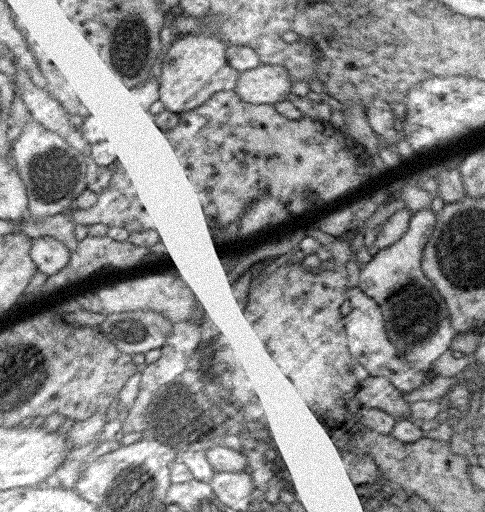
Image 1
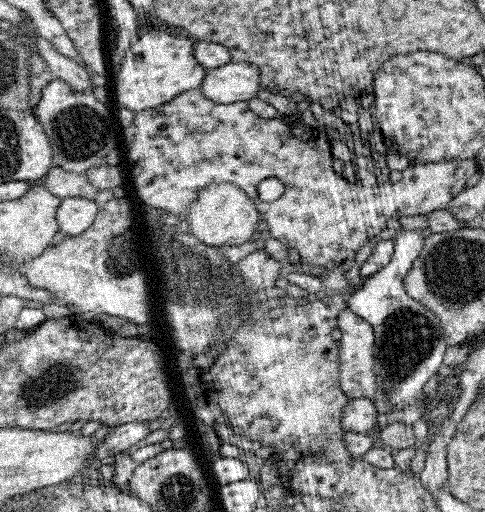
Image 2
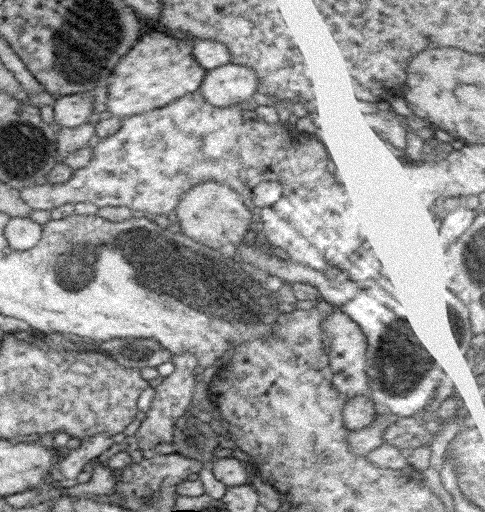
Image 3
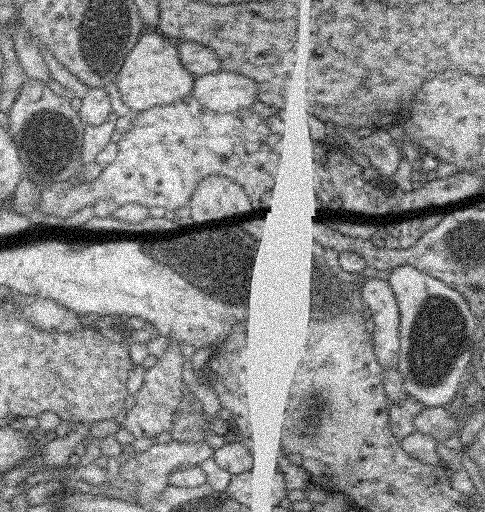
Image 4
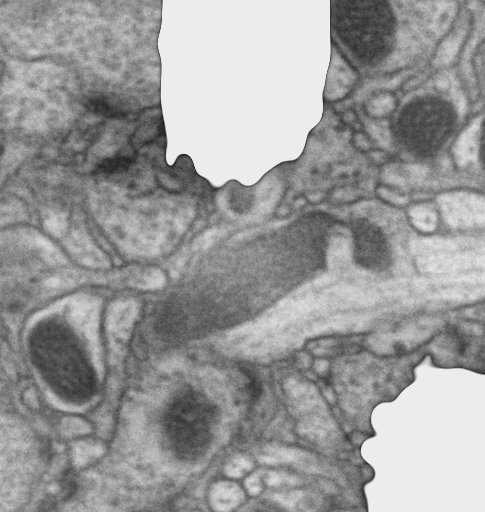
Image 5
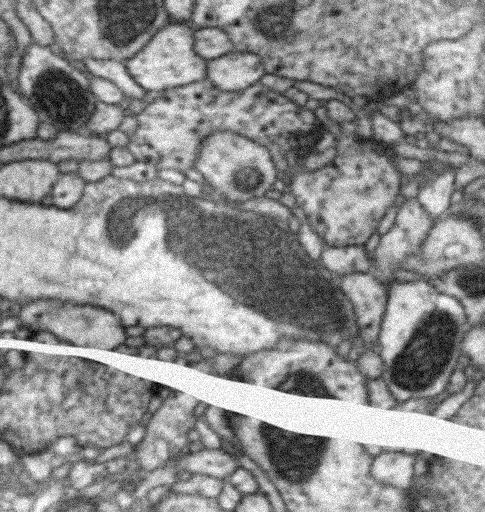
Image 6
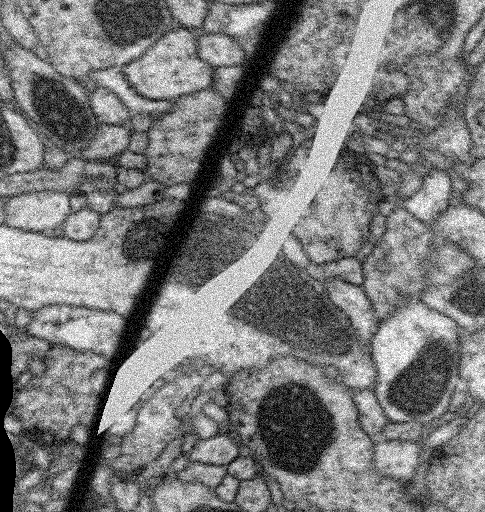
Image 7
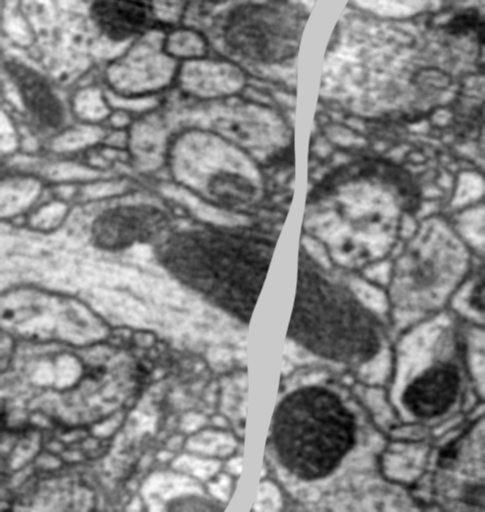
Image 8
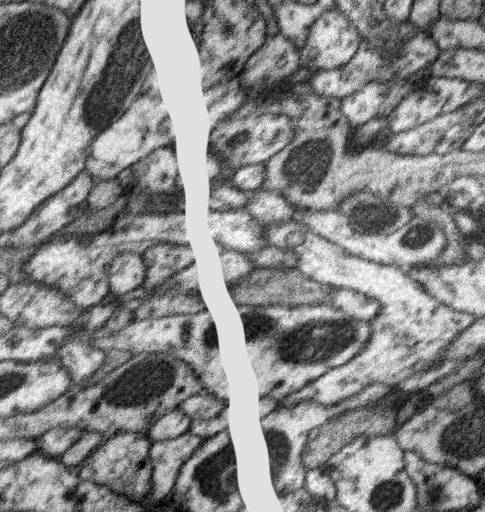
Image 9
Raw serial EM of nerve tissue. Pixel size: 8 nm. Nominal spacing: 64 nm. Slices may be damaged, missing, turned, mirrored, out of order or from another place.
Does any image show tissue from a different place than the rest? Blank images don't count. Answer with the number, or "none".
9

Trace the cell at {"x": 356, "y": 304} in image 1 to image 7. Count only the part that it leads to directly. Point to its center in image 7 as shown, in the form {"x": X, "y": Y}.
{"x": 352, "y": 300}

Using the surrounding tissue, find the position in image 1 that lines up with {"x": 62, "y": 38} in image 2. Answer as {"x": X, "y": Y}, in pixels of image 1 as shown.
{"x": 38, "y": 72}

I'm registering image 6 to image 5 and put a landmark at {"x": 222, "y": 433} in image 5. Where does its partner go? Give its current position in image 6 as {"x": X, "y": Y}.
{"x": 259, "y": 448}

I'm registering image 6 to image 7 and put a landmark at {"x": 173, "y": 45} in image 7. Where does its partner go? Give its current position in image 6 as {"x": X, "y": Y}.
{"x": 168, "y": 40}

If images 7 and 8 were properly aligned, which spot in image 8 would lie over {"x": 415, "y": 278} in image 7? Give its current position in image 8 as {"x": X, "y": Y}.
{"x": 438, "y": 280}

